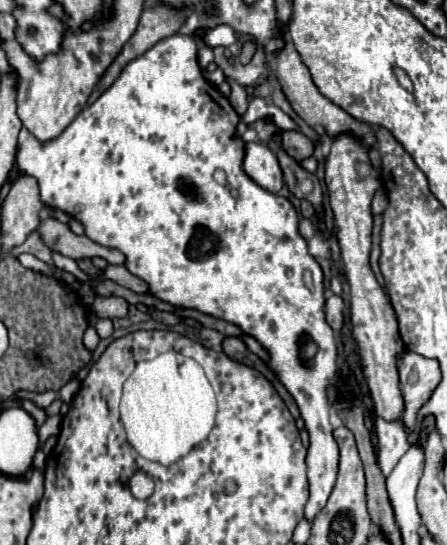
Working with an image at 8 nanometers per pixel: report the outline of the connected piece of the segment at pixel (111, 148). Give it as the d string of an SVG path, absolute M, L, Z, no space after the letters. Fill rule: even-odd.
M171 35L163 41L159 41L157 45L153 45L149 51L145 51L143 55L135 57L133 61L129 61L123 71L119 73L119 77L115 79L115 83L89 107L85 107L75 121L55 139L49 141L47 145L35 141L35 137L31 137L31 133L27 133L27 129L21 129L19 133L19 151L17 151L17 169L19 175L29 175L37 179L39 185L39 195L41 201L45 205L57 207L61 211L65 211L67 215L71 215L73 219L79 219L85 227L85 235L89 239L93 239L99 245L111 247L111 249L119 249L125 255L125 263L127 269L135 275L139 275L147 285L149 285L149 293L165 303L177 305L177 307L185 307L185 309L197 309L205 315L229 321L233 325L237 325L243 333L253 335L263 349L269 351L269 367L275 371L277 379L285 385L285 389L293 395L301 417L305 421L305 429L309 433L309 449L307 449L307 477L309 477L309 501L305 507L305 517L309 521L313 521L313 517L325 507L331 489L335 485L337 479L337 467L339 467L339 447L333 439L333 427L329 423L329 411L331 411L331 399L329 399L329 387L333 383L333 379L337 377L337 345L335 345L335 333L333 329L327 325L325 321L325 313L323 313L323 305L325 305L325 295L323 295L323 273L319 263L309 255L307 251L307 241L303 239L303 235L299 233L299 221L297 221L297 213L293 209L293 205L277 195L271 193L263 187L259 187L251 177L245 175L243 171L243 153L245 153L245 143L241 139L235 139L235 127L239 123L239 115L235 113L235 109L231 107L231 103L227 101L227 97L223 97L219 93L219 89L211 83L205 81L205 77L201 75L201 67L197 61L197 45L193 41L193 37L189 35ZM215 169L223 169L227 173L227 181L229 187L221 187L219 183L215 183L213 173Z

